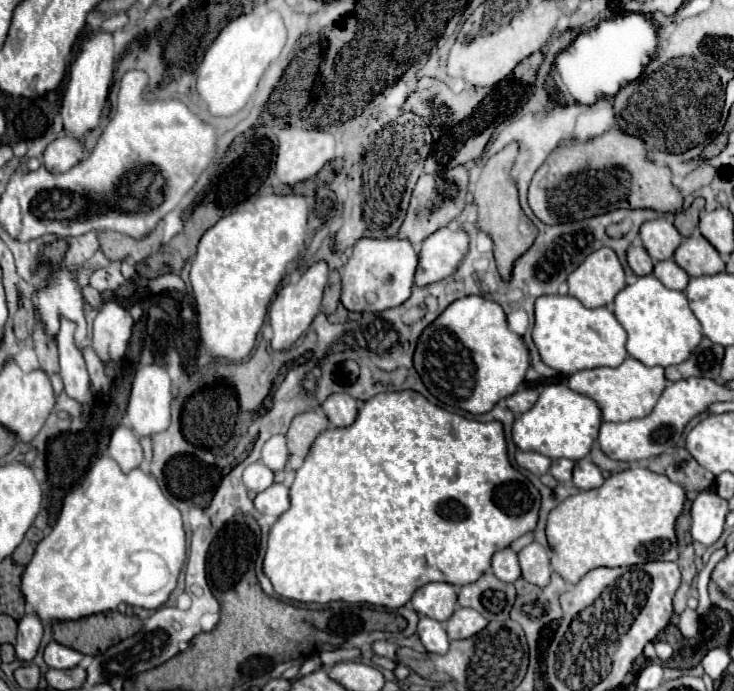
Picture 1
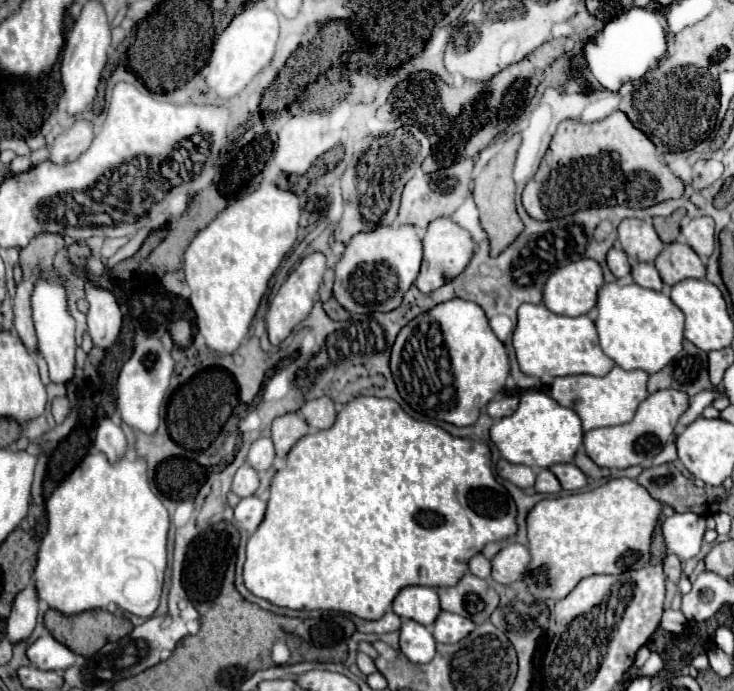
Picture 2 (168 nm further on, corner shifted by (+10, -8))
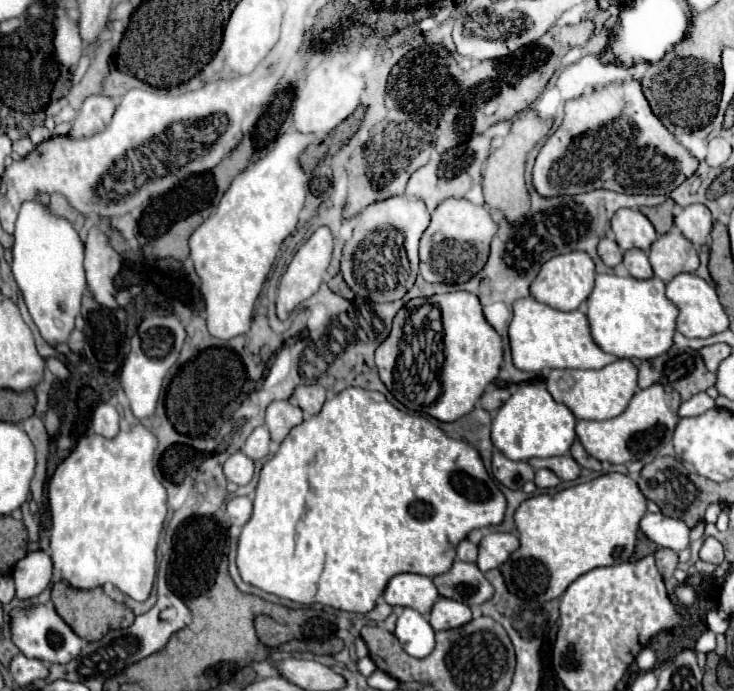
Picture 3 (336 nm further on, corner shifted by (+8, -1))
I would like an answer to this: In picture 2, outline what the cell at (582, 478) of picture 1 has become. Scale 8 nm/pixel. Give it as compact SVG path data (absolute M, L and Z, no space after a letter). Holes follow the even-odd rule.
M574 463L552 465L550 471L558 477L562 489L566 489L566 491L578 491L578 489L586 487L586 475Z

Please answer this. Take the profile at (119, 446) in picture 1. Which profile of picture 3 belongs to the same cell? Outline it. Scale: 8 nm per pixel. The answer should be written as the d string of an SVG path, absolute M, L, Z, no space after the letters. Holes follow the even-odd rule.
M102 402L92 412L92 430L100 436L114 438L118 432L118 420L120 420L120 416L118 416L116 408L108 402Z

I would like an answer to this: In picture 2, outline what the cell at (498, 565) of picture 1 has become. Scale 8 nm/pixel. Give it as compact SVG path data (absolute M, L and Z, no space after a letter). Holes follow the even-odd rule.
M480 553L480 555L476 555L476 557L470 559L468 571L470 571L472 575L476 575L476 577L488 581L490 575L492 575L492 563L490 563L490 559L486 559L486 557Z

